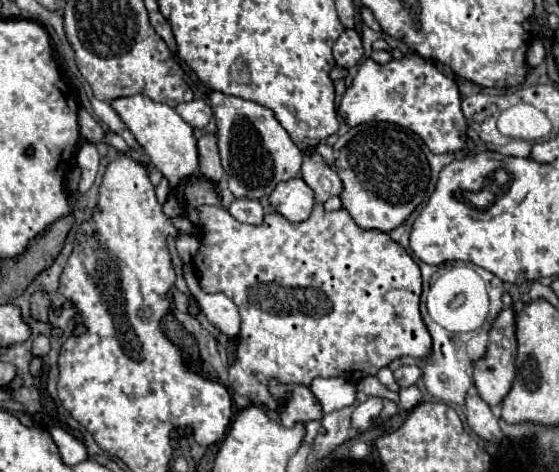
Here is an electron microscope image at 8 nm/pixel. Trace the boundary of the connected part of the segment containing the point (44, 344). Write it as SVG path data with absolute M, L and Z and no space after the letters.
M40 335L33 341L32 355L34 357L43 358L50 351L50 340L45 335Z

